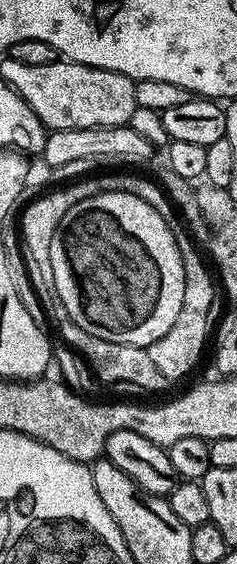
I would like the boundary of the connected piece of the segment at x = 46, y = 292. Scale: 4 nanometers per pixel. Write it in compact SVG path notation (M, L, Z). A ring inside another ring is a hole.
M100 176L94 180L80 180L77 184L70 185L69 188L60 188L57 192L52 192L49 196L40 196L33 204L26 205L24 213L20 216L20 236L24 239L22 260L24 264L32 261L32 269L26 272L26 279L32 283L32 288L36 291L35 299L40 304L48 300L48 304L43 308L43 311L46 316L52 319L53 326L60 331L60 336L69 344L69 349L84 348L86 330L82 330L76 325L76 321L70 318L70 314L66 312L66 306L62 306L60 290L54 286L54 270L50 264L50 238L54 234L62 214L66 214L69 201L77 200L77 197L83 197L94 190L105 188L132 189L132 192L136 192L137 195L151 200L152 204L156 204L157 208L160 208L160 212L164 213L164 216L171 221L176 236L179 236L180 249L178 254L182 254L182 270L186 282L186 290L182 298L182 310L178 313L174 326L170 326L170 330L166 330L166 334L162 334L162 338L158 338L158 342L147 345L147 349L150 354L150 362L154 362L154 366L158 366L158 370L161 371L168 382L180 380L183 376L188 376L195 370L196 363L199 362L200 355L204 352L204 347L207 344L209 347L210 329L214 324L212 307L216 304L218 284L214 279L213 269L206 263L202 252L202 257L200 257L200 252L196 249L196 244L192 241L192 236L180 214L172 205L171 198L154 181L143 180L140 176ZM203 259L206 265L204 265Z

